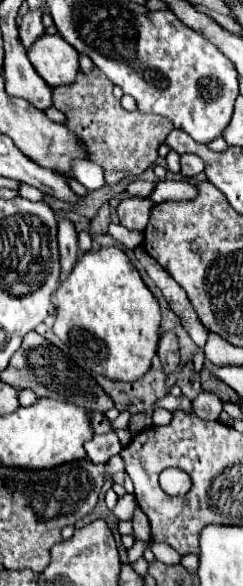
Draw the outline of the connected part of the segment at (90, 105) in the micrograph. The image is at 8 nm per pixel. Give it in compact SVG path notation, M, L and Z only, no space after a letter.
M97 68L91 74L79 72L77 80L69 86L53 88L53 106L65 114L65 126L83 142L87 158L103 168L107 184L117 184L127 176L139 176L147 170L157 158L157 148L173 128L163 116L123 110L119 100L111 94L111 80Z

